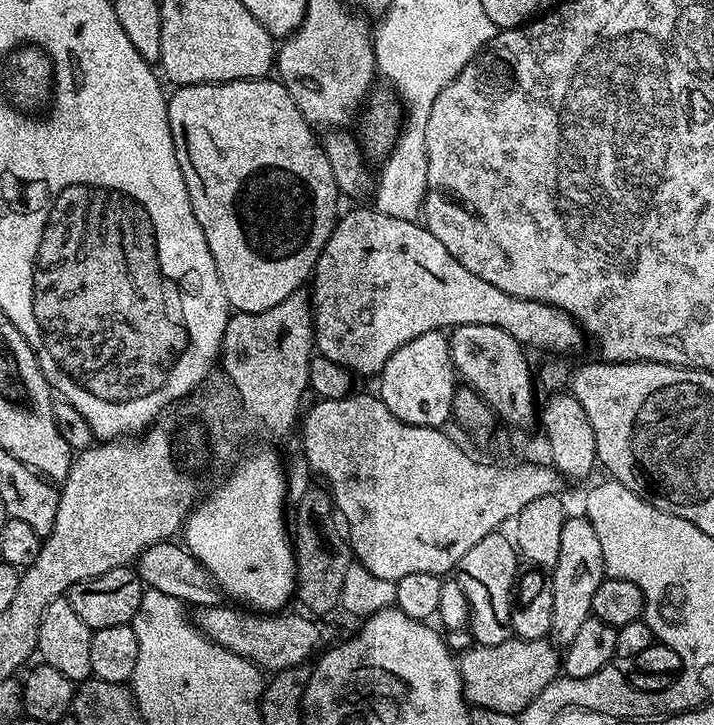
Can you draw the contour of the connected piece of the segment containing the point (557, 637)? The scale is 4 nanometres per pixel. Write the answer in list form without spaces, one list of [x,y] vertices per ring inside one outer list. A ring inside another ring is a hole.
[[[577,514],[569,515],[562,526],[562,550],[558,550],[558,562],[550,572],[552,585],[552,597],[554,598],[554,610],[550,618],[550,639],[557,646],[567,646],[574,642],[582,622],[586,622],[592,615],[592,603],[598,586],[606,579],[604,571],[604,559],[602,558],[602,542],[598,542],[598,534],[587,516]]]

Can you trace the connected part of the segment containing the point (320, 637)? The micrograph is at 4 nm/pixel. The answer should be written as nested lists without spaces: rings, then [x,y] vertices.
[[[215,604],[209,608],[196,608],[194,612],[196,627],[199,628],[201,634],[206,638],[210,638],[218,646],[222,646],[224,649],[228,649],[240,657],[246,657],[257,667],[263,669],[265,673],[275,674],[290,667],[303,665],[308,660],[306,659],[307,656],[313,655],[312,657],[315,657],[325,647],[324,639],[328,636],[327,630],[322,625],[315,624],[314,621],[316,620],[309,618],[307,615],[304,615],[304,617],[284,616],[288,614],[261,614],[255,610],[241,610],[236,606],[228,606],[232,608],[224,607],[220,604]]]

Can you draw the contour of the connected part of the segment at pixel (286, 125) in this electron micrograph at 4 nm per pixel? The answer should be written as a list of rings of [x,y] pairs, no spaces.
[[[279,79],[235,80],[225,84],[181,84],[175,91],[176,93],[168,96],[170,134],[174,138],[174,150],[178,154],[178,166],[182,166],[182,178],[186,178],[186,190],[190,206],[194,210],[194,218],[198,218],[198,226],[202,226],[202,234],[206,234],[206,246],[210,246],[214,266],[218,266],[218,278],[222,282],[222,290],[226,290],[229,309],[236,312],[270,310],[270,306],[278,306],[278,302],[282,302],[290,294],[301,291],[309,283],[312,273],[316,271],[320,251],[326,246],[332,227],[338,219],[338,193],[334,182],[334,170],[330,170],[323,143],[315,136],[317,133],[313,125],[300,113],[299,106]]]

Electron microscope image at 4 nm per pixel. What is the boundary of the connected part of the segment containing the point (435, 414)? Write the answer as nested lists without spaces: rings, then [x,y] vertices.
[[[437,330],[418,334],[418,338],[406,342],[406,346],[394,350],[394,354],[386,358],[386,366],[382,366],[378,377],[378,395],[394,418],[414,426],[443,429],[444,423],[452,420],[452,395],[457,382],[448,336]]]

